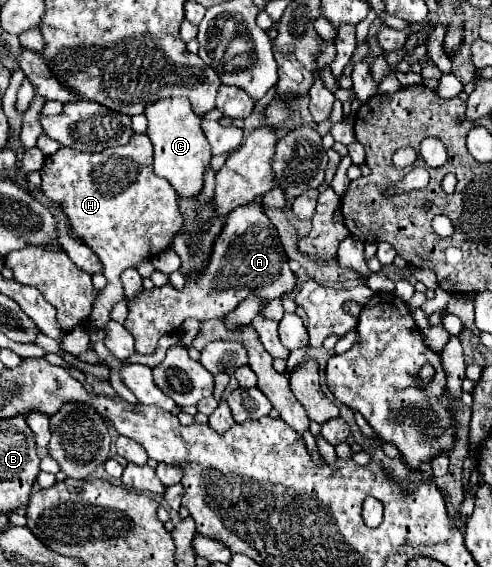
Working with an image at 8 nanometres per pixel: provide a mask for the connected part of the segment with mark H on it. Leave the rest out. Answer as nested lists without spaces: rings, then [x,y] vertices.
[[[135,134],[129,144],[107,148],[99,154],[59,148],[41,168],[43,194],[63,208],[75,234],[99,256],[103,274],[109,280],[95,298],[93,312],[89,316],[95,328],[105,328],[111,320],[109,314],[113,306],[123,300],[121,274],[127,268],[137,268],[143,260],[167,250],[173,234],[181,228],[183,218],[177,206],[177,192],[167,180],[155,176],[151,162],[151,140],[147,134]]]

